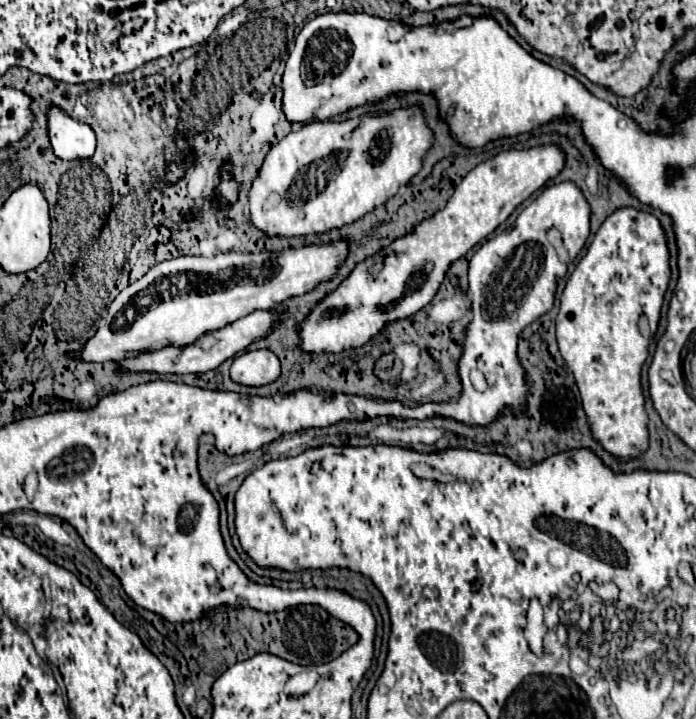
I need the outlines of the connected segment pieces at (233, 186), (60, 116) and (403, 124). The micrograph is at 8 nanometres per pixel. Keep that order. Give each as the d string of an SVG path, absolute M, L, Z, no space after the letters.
M230 164L222 166L222 182L218 184L218 190L216 190L224 202L232 202L236 200L238 196L238 184L230 178Z
M58 108L50 110L48 134L54 154L60 160L92 158L96 150L96 134L88 124L82 124Z
M406 108L406 110L396 110L392 114L386 116L362 116L362 118L352 118L346 122L312 122L312 124L304 124L298 132L290 132L284 140L280 140L276 146L272 146L272 150L266 154L258 176L252 180L252 186L248 190L248 206L246 206L246 218L248 218L248 226L252 230L262 232L266 238L276 238L276 236L284 236L284 238L296 238L296 236L308 236L308 234L324 234L330 232L334 228L342 228L346 224L352 224L356 220L360 220L364 214L372 212L374 208L382 206L388 198L392 198L400 186L404 186L406 182L410 182L410 178L414 174L418 174L420 166L422 166L422 158L426 154L426 150L432 144L432 132L428 130L428 126L422 120L422 114L418 108Z

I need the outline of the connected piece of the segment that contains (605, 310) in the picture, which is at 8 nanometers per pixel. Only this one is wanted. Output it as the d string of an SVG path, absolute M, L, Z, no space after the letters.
M620 208L604 220L584 258L568 278L560 298L560 312L556 316L556 338L560 354L564 356L568 368L574 372L594 438L600 440L600 444L610 454L620 458L634 458L648 448L648 418L644 412L640 370L658 328L668 280L668 248L660 222L648 212Z

